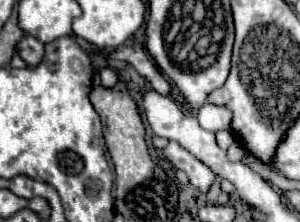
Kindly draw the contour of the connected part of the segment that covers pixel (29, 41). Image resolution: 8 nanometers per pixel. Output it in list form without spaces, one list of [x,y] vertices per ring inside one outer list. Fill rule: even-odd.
[[[28,35],[20,41],[18,45],[18,51],[20,51],[20,57],[26,61],[26,63],[32,63],[32,65],[38,65],[42,59],[44,59],[44,43],[40,43],[36,37]]]

